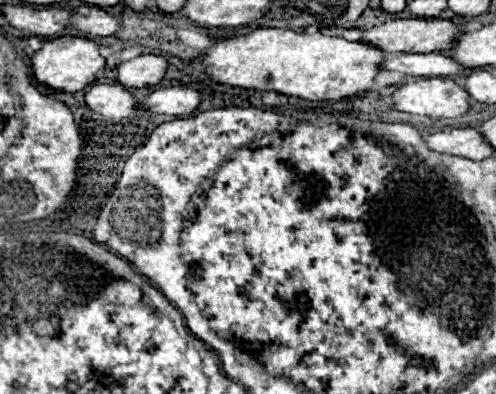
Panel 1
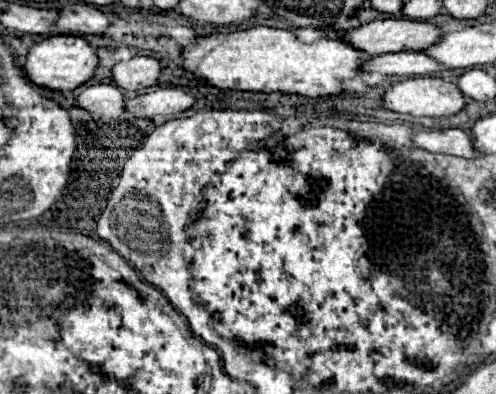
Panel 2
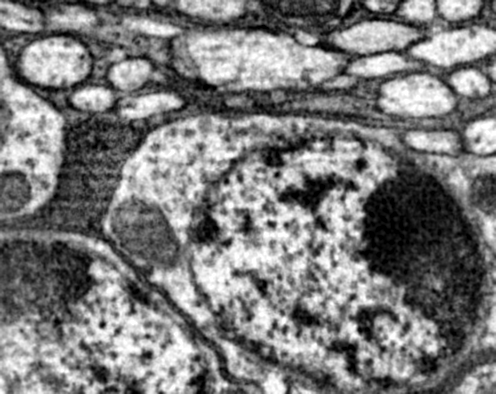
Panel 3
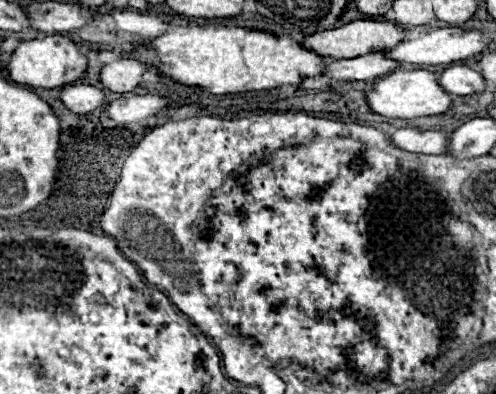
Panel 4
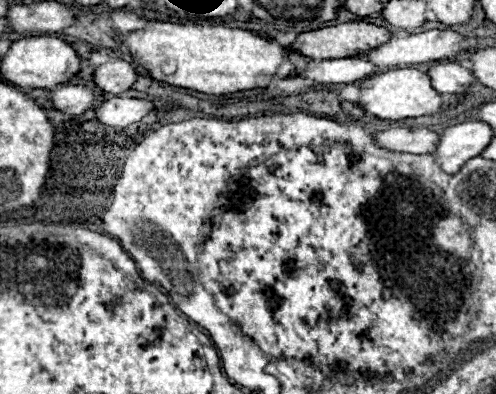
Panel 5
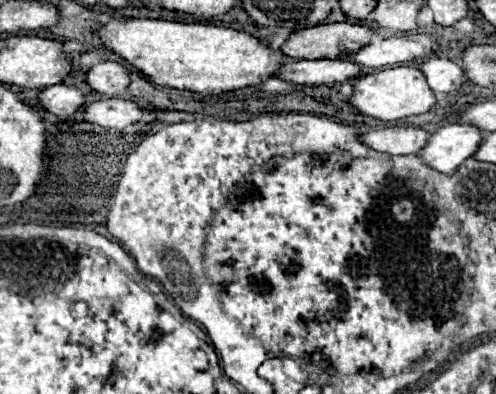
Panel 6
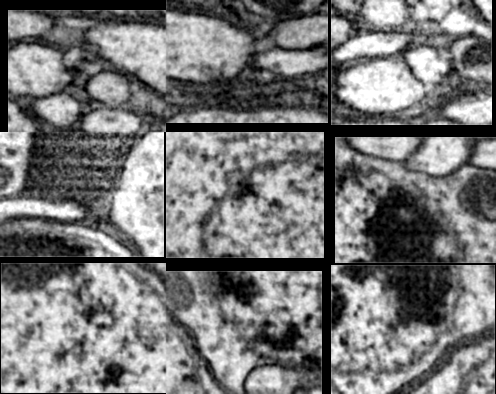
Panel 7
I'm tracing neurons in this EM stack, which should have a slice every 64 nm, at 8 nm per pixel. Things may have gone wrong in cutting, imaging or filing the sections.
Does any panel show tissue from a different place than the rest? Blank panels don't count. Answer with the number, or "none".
none

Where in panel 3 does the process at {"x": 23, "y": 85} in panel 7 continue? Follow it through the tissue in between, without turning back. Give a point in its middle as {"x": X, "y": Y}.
{"x": 63, "y": 62}

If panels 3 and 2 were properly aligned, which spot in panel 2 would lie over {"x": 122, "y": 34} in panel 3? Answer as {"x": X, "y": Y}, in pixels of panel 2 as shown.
{"x": 122, "y": 34}

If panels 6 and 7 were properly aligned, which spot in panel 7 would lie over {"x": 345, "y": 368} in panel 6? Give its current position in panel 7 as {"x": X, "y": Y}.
{"x": 343, "y": 370}

